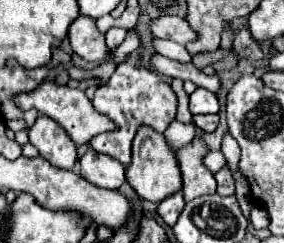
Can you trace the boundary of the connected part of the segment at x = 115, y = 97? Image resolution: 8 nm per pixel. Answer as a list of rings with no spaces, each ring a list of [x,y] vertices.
[[[140,46],[128,56],[126,62],[118,64],[112,78],[104,86],[100,86],[92,98],[94,108],[98,112],[106,114],[110,120],[114,120],[118,128],[114,132],[94,136],[90,140],[90,146],[100,154],[108,154],[108,156],[120,160],[124,166],[128,166],[128,162],[130,162],[130,148],[132,148],[136,130],[142,124],[146,124],[146,126],[152,126],[156,132],[164,132],[168,128],[168,124],[174,120],[176,104],[178,104],[178,98],[176,98],[172,86],[164,78],[160,78],[160,74],[156,70],[142,66],[142,52],[144,52],[144,48]]]

